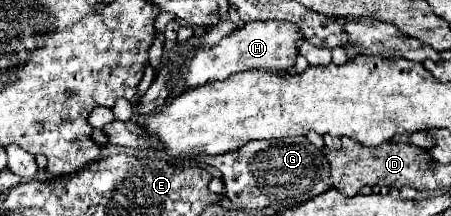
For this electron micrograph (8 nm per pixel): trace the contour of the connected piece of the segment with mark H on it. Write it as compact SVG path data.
M252 21L246 23L242 29L232 31L230 35L222 37L216 45L202 45L198 47L196 55L190 61L186 73L186 85L198 87L206 81L222 81L234 73L262 69L262 71L284 71L294 65L298 55L298 41L302 39L300 29L288 21Z

